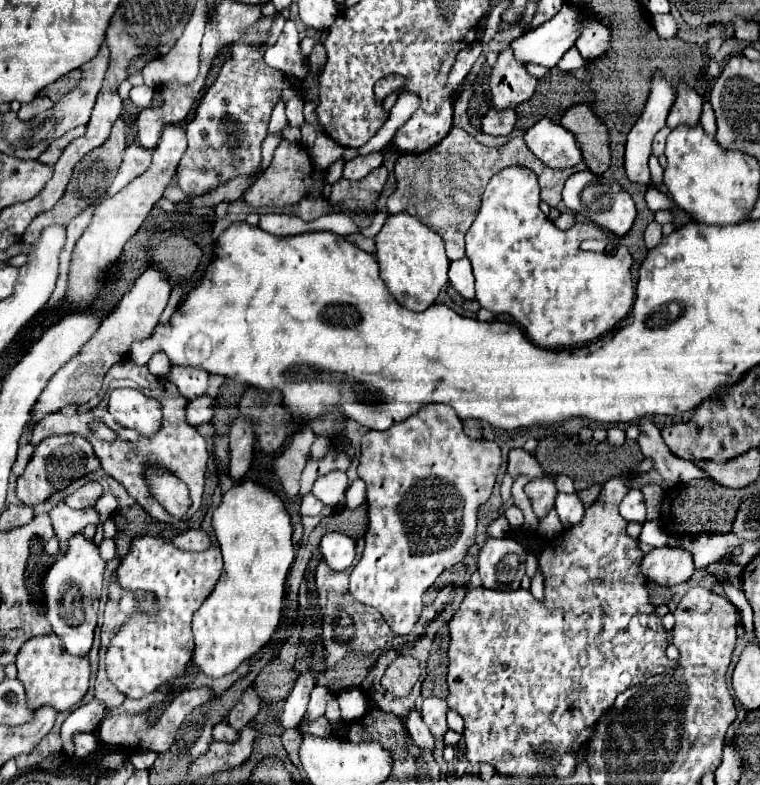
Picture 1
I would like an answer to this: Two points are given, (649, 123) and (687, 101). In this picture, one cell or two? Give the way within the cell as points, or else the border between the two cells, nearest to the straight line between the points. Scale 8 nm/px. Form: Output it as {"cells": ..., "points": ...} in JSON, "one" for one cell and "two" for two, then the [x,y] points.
{"cells":"two","points":[[666,125],[668,114],[672,109],[673,103],[675,102],[675,88]]}

